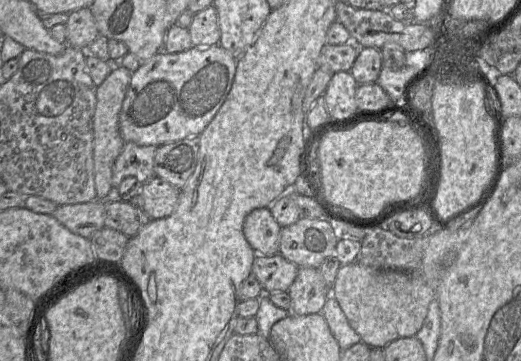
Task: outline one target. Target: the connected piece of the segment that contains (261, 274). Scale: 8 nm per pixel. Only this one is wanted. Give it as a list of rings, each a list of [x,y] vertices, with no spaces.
[[[257,254],[252,264],[252,274],[260,283],[263,294],[287,291],[295,280],[299,267],[281,254]]]

